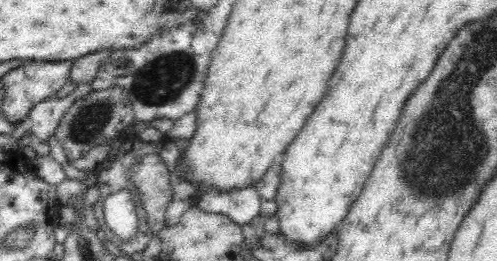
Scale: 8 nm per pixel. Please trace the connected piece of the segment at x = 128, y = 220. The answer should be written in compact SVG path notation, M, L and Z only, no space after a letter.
M123 188L104 199L103 218L105 227L111 229L120 242L135 240L140 231L137 205L129 189Z

